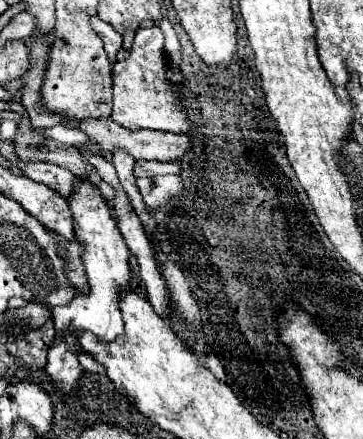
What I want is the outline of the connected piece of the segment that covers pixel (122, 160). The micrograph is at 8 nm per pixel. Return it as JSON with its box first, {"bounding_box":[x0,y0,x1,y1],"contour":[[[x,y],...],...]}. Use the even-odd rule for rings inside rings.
{"bounding_box":[113,151,155,235],"contour":[[[115,151],[115,153],[113,153],[113,165],[115,165],[115,169],[117,169],[117,177],[119,177],[123,189],[125,189],[125,193],[127,193],[127,197],[129,197],[129,203],[131,203],[133,211],[135,211],[137,217],[141,219],[141,223],[143,223],[147,235],[151,235],[151,233],[155,231],[155,223],[153,223],[153,217],[149,215],[147,205],[143,203],[143,197],[139,195],[139,189],[137,189],[137,183],[135,183],[135,181],[137,181],[135,175],[133,175],[135,159],[133,159],[131,155],[123,153],[123,151]]]}

